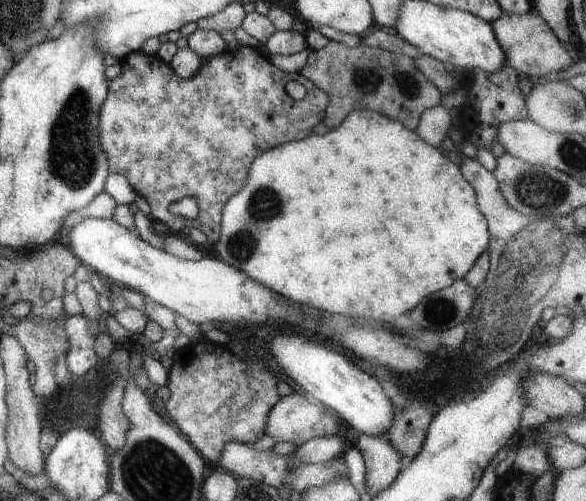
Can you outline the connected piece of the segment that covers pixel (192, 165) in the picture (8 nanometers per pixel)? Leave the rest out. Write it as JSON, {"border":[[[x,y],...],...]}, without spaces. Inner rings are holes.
{"border":[[[237,45],[234,49],[226,49],[220,55],[206,57],[197,67],[196,73],[188,78],[178,77],[170,64],[162,62],[156,55],[147,56],[139,51],[128,53],[118,63],[120,75],[107,79],[106,99],[100,103],[98,113],[98,137],[108,157],[109,173],[123,175],[132,189],[147,200],[150,209],[148,215],[160,230],[175,233],[185,227],[194,227],[200,229],[210,243],[218,241],[222,207],[229,197],[242,189],[248,167],[254,157],[275,145],[308,137],[312,127],[324,119],[328,103],[326,93],[318,89],[312,81],[300,72],[280,71],[256,47]],[[290,80],[304,87],[305,94],[302,99],[291,99],[284,90],[284,85]],[[182,197],[194,198],[198,208],[194,219],[184,219],[168,212],[168,205]]]}

